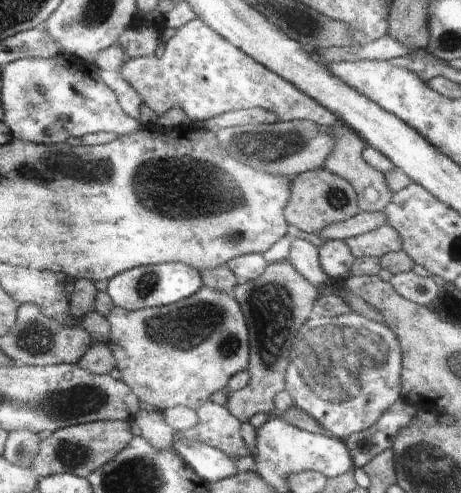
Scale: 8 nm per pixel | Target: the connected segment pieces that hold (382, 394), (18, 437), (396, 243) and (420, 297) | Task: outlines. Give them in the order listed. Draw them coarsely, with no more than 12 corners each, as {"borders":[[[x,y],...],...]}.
{"borders":[[[308,320],[284,390],[336,438],[398,400],[395,332]],[[28,430],[8,433],[3,457],[32,470],[40,438]],[[384,225],[344,240],[355,258],[402,251],[400,234]],[[414,272],[392,277],[402,298],[432,304],[438,286],[430,276]]]}

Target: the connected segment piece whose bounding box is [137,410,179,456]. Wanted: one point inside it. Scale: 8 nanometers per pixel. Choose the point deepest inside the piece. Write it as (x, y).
(153, 429)

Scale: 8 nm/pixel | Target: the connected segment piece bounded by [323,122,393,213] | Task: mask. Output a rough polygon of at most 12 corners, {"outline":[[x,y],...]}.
{"outline":[[338,122],[323,166],[358,192],[360,211],[383,211],[393,192],[362,158],[366,142]]}

